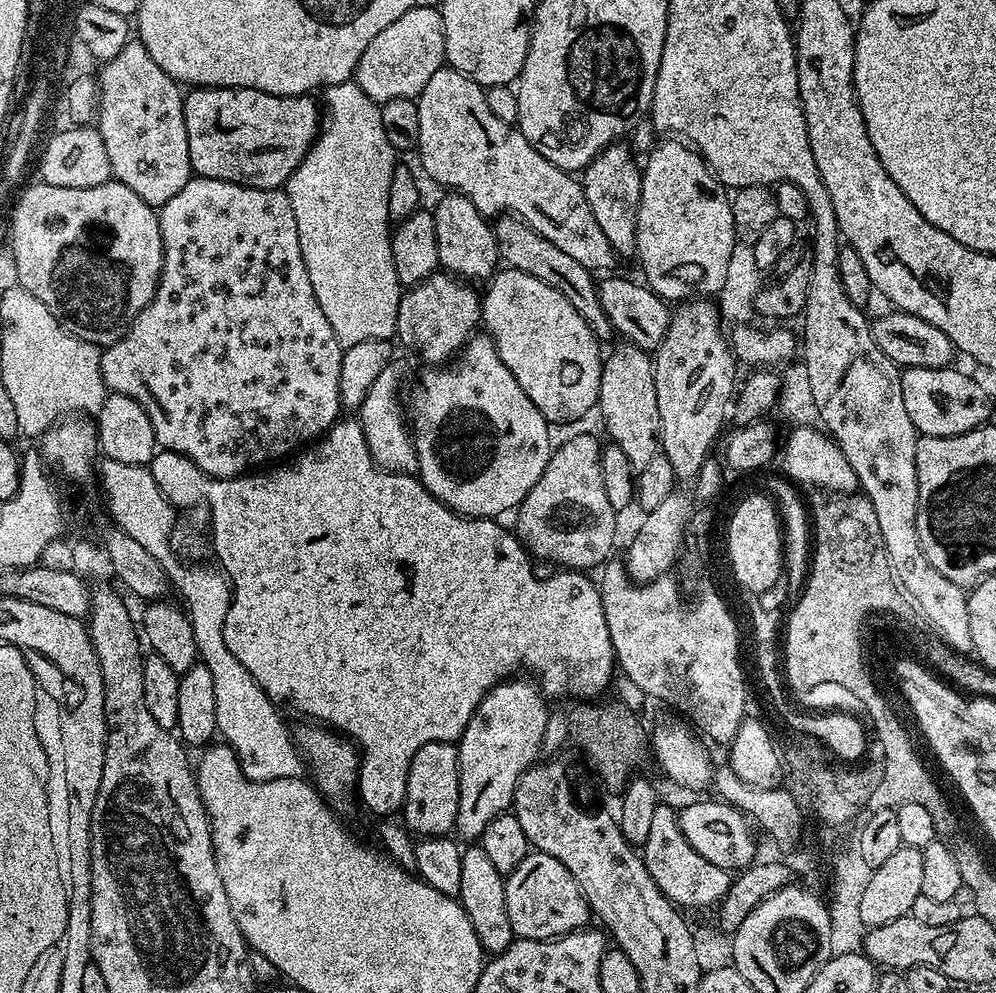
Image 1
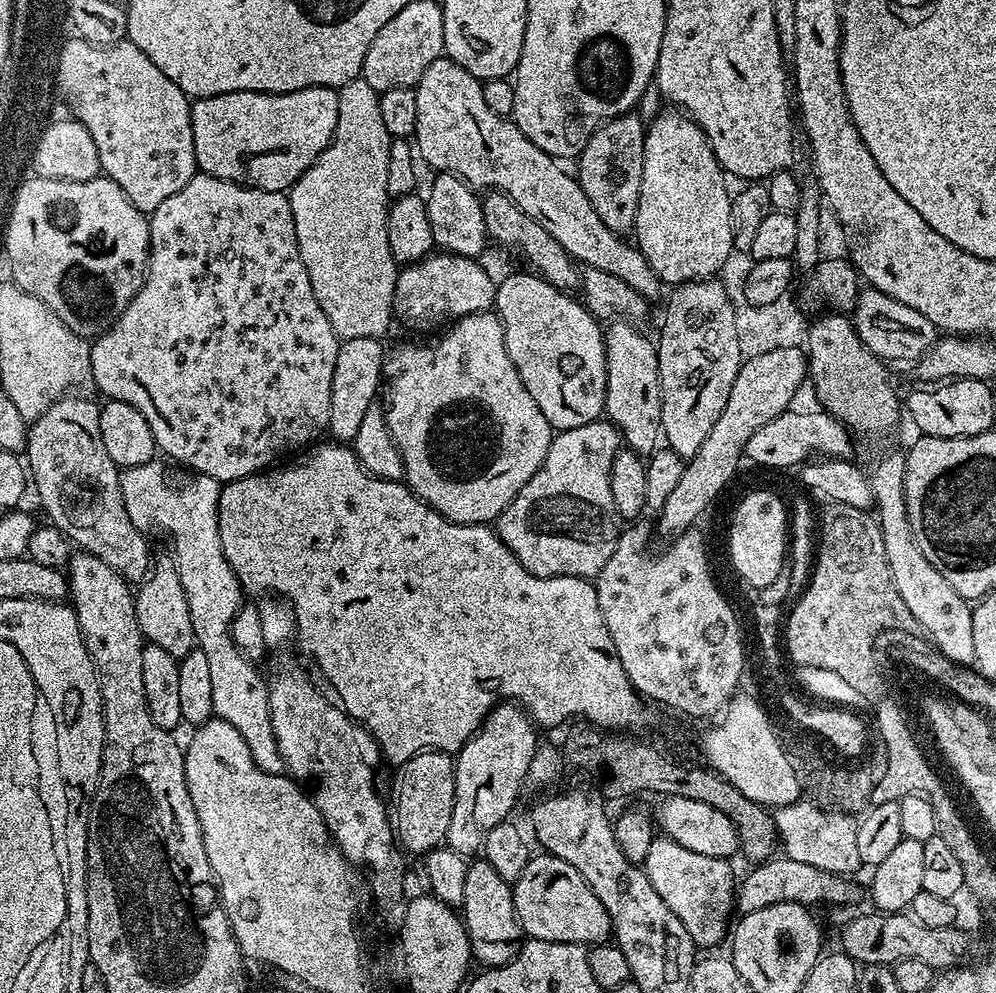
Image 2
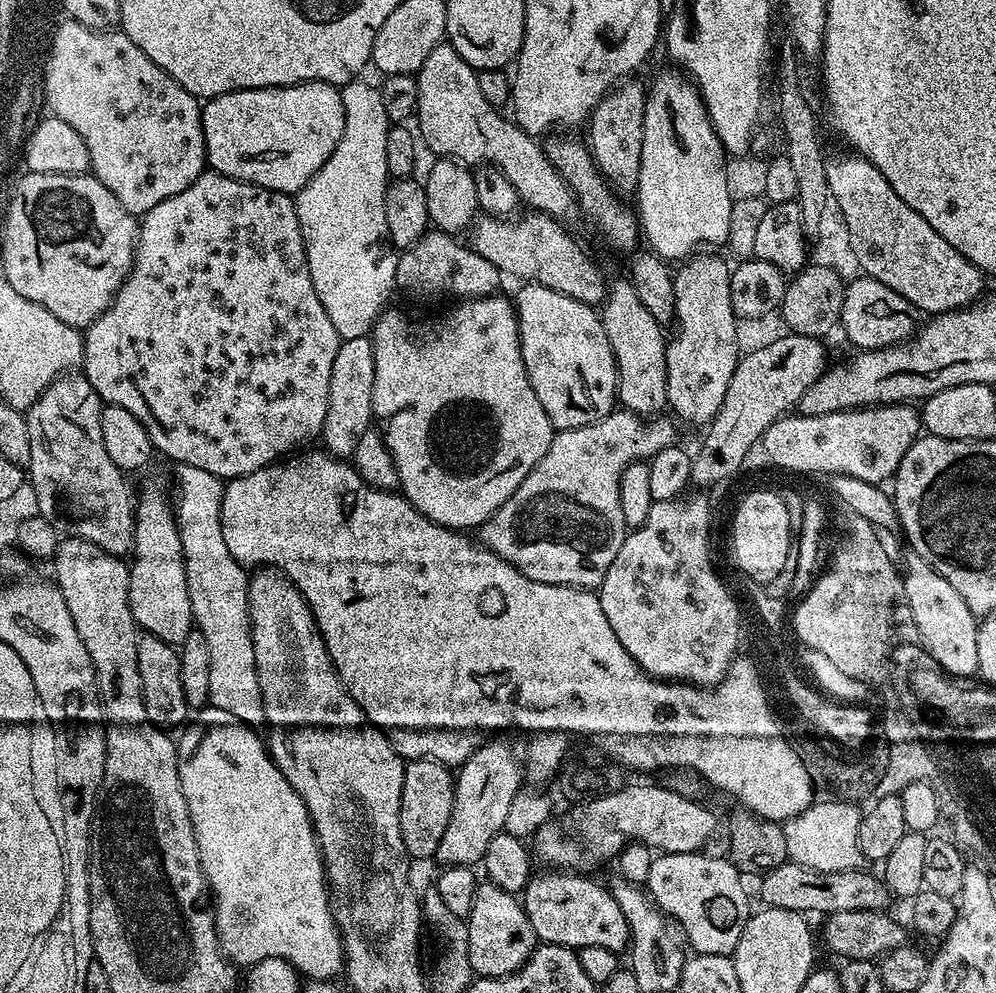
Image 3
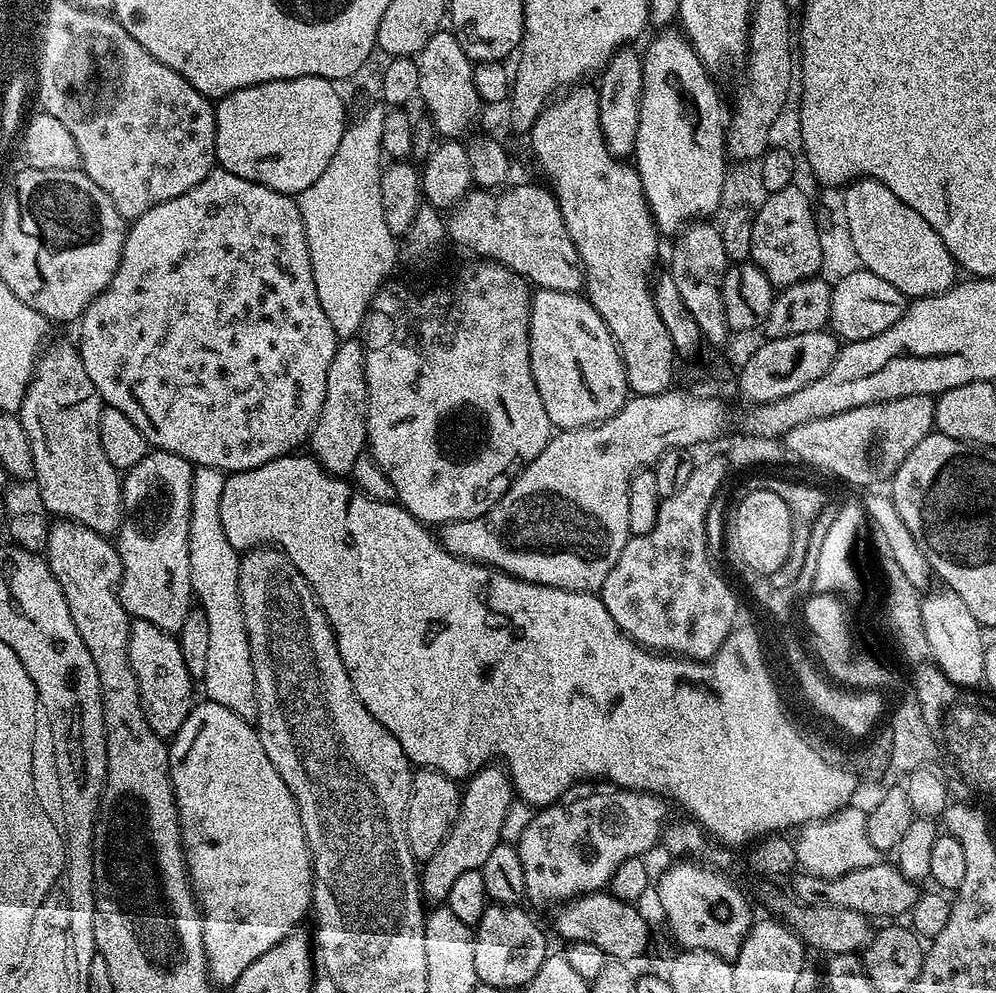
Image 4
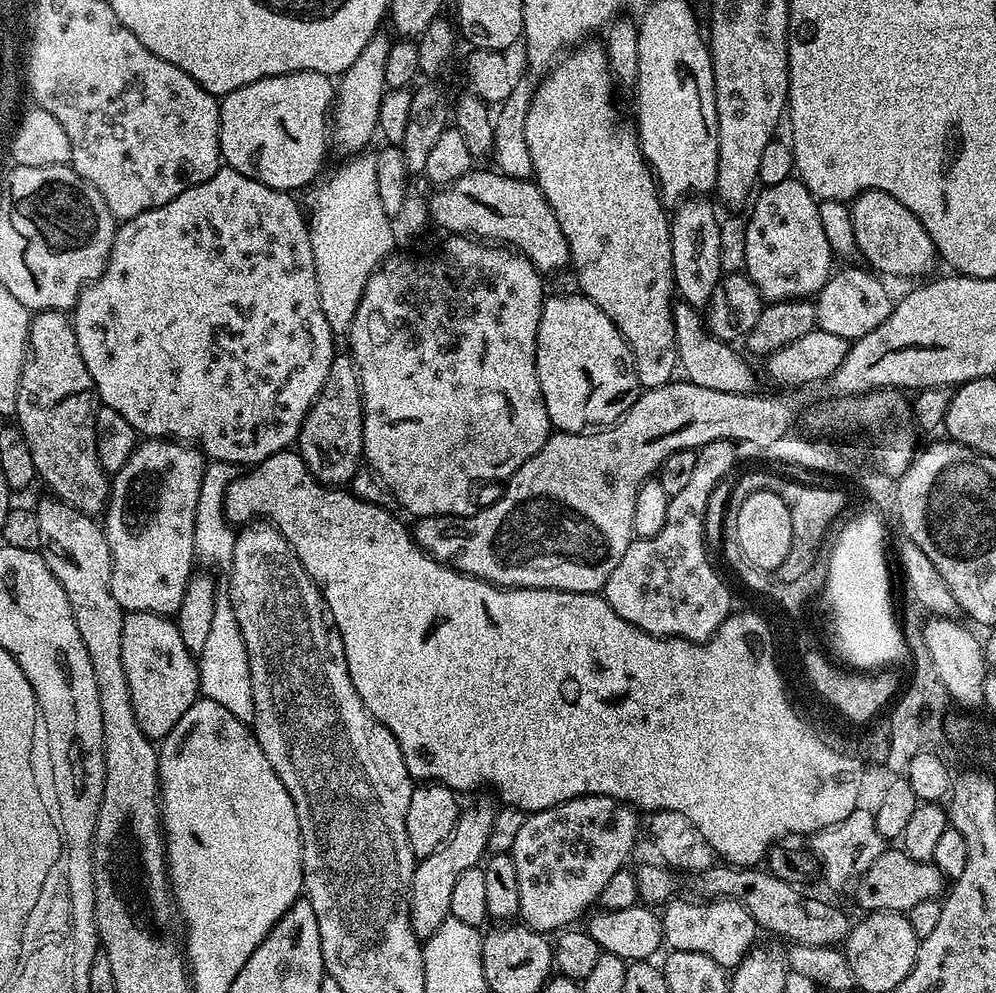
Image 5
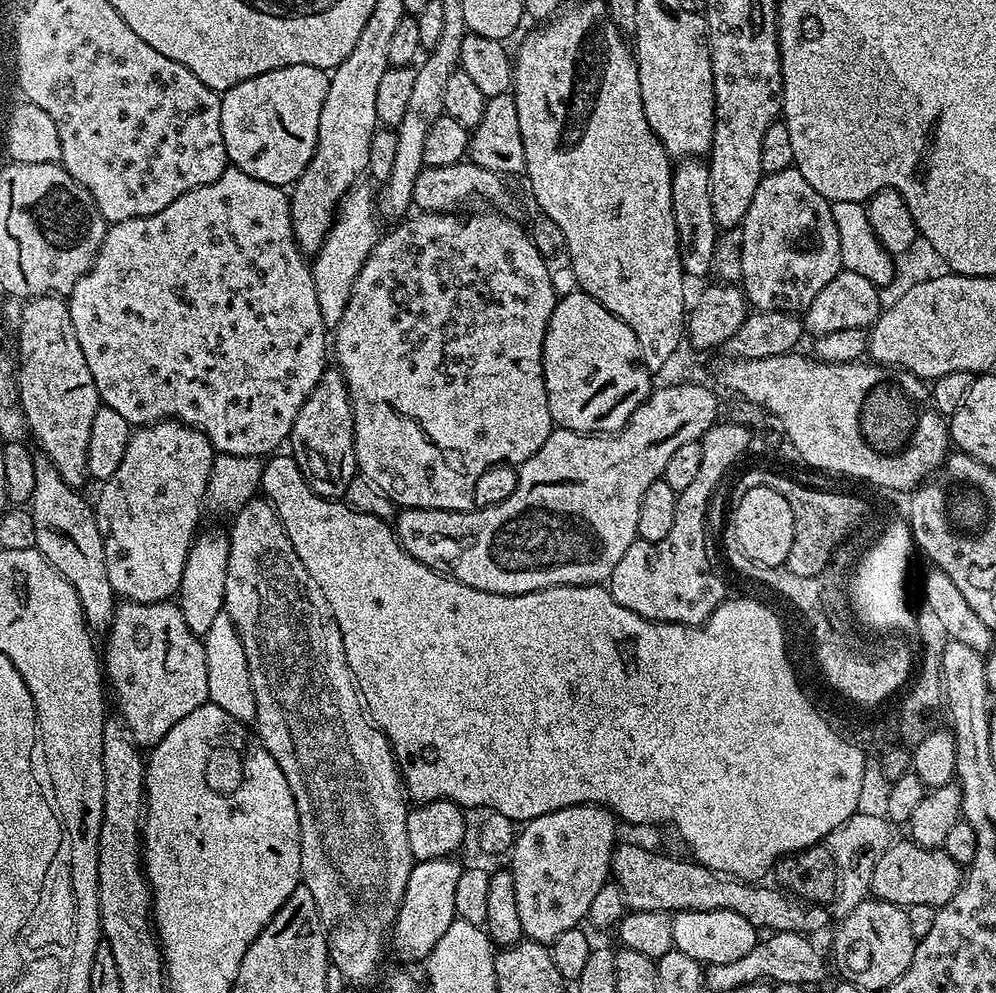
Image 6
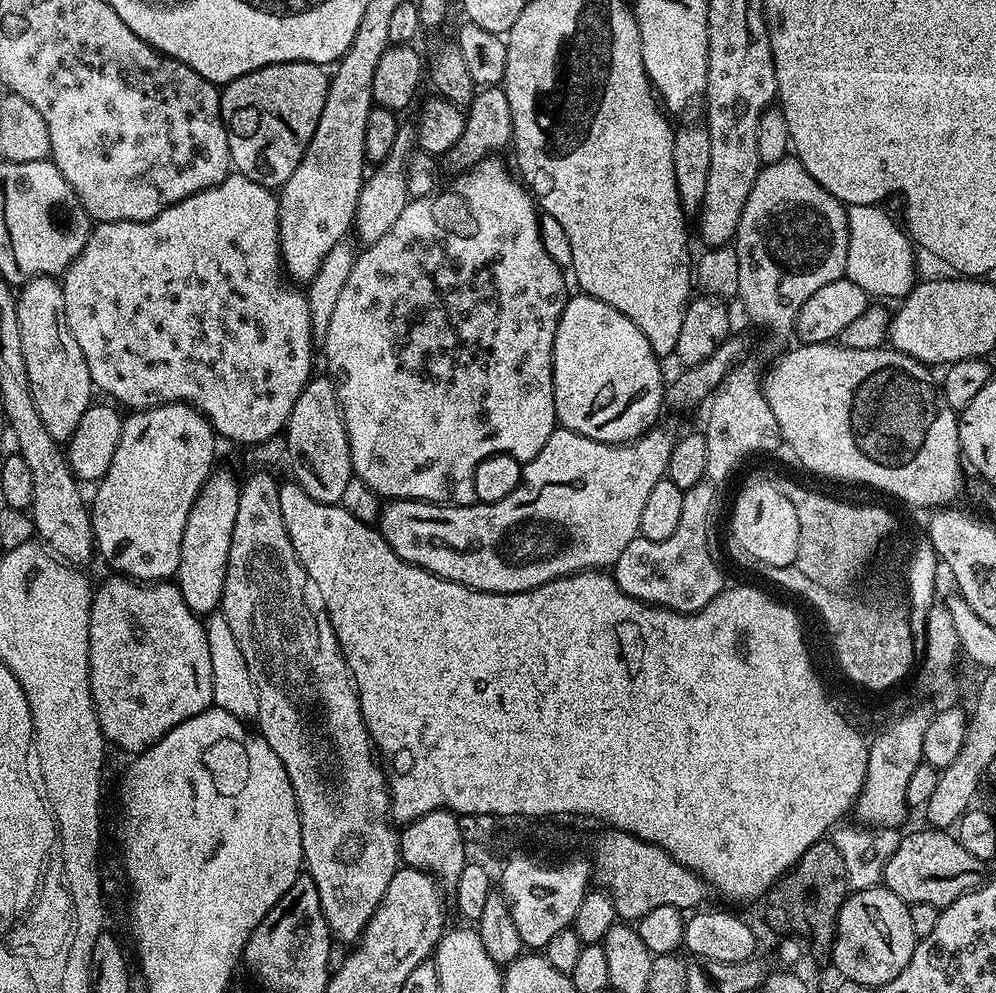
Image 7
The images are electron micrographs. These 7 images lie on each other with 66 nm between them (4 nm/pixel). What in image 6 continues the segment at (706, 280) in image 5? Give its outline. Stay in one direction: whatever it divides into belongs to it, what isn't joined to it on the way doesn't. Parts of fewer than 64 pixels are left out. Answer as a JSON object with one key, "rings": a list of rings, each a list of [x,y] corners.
{"rings":[[[700,158],[681,159],[673,167],[671,185],[680,261],[689,277],[704,275],[707,277],[712,270],[714,242],[718,235],[714,202],[710,202],[710,170],[707,163]]]}

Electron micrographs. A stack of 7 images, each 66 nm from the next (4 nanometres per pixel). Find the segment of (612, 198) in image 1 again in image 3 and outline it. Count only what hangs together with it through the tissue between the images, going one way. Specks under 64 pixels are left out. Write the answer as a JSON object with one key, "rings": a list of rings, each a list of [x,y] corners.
{"rings":[[[632,78],[610,92],[600,100],[588,119],[590,138],[589,151],[597,166],[597,171],[617,190],[633,191],[640,179],[642,130],[644,129],[645,85]]]}

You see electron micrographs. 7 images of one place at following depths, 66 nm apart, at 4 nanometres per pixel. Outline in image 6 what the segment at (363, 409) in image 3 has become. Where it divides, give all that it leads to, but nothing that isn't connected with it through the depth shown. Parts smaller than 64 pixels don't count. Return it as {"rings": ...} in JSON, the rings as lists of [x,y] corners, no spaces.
{"rings":[[[325,367],[318,386],[302,402],[298,418],[290,437],[290,455],[292,461],[302,470],[306,482],[317,496],[329,498],[343,497],[346,486],[358,475],[356,467],[356,447],[354,446],[354,418],[352,417],[352,399],[344,381],[344,373],[339,367]]]}

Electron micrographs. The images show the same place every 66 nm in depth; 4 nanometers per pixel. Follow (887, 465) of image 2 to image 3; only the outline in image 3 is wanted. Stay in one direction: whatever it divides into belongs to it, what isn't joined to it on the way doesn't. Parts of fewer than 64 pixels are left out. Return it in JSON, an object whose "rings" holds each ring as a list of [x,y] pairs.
{"rings":[[[912,554],[909,557],[908,573],[905,571],[902,579],[919,643],[950,675],[975,677],[978,673],[978,617],[942,574],[935,572],[921,556]]]}

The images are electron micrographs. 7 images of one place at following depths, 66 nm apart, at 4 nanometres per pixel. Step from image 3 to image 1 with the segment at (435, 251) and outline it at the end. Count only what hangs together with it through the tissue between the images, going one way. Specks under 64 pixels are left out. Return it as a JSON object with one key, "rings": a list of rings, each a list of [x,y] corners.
{"rings":[[[443,270],[433,272],[421,284],[411,285],[401,295],[398,302],[395,339],[401,340],[410,351],[417,352],[425,360],[425,365],[443,366],[449,363],[459,353],[460,349],[472,339],[482,320],[482,296],[479,291],[475,292],[472,288],[475,287],[471,283]]]}

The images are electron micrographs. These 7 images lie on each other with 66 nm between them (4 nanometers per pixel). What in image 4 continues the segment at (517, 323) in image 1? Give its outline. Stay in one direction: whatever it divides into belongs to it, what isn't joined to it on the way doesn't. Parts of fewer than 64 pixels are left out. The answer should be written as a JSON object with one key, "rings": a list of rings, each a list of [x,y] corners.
{"rings":[[[541,288],[532,292],[530,370],[553,429],[590,428],[620,412],[630,398],[624,359],[598,310],[583,295]]]}

